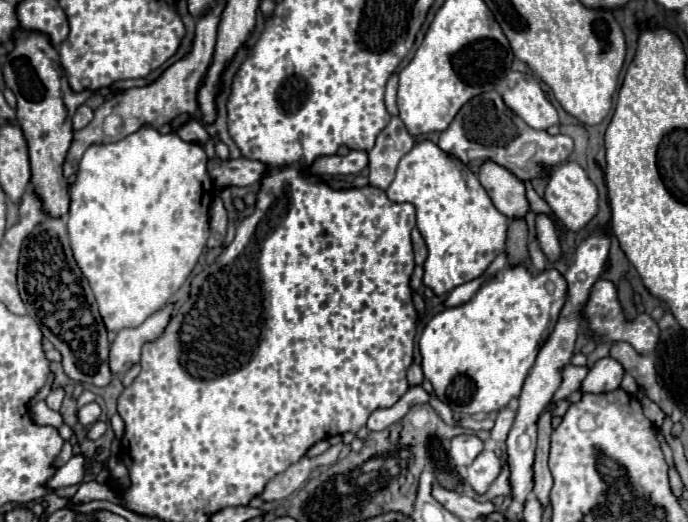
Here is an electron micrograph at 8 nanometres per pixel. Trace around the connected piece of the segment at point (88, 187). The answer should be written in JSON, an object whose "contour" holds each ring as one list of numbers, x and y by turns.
{"contour":[[143,127,137,133,125,137,117,143,91,145,85,151,85,155,79,163,79,169,77,169,75,183,71,185,71,209,67,215,67,231,69,231,69,239,71,239,73,257,95,293,99,313,101,313,103,323,109,331,119,331,125,327,141,325,151,313,159,311,169,301,169,297,185,283,185,279,193,271,193,267,195,267,195,263,197,263,199,255,203,253,207,239,209,239,209,205,211,205,211,195,213,195,213,181,209,179,205,165,207,165,207,155,205,155,201,145,187,143,187,141,179,139,179,135,175,135,175,133,159,135,155,129,149,129,149,127]]}

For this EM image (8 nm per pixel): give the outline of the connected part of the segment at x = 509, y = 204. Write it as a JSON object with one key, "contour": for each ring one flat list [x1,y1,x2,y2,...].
{"contour":[[483,163,479,171,481,185,489,193,495,207,509,219,523,219,529,211,525,185,507,169,495,163]]}

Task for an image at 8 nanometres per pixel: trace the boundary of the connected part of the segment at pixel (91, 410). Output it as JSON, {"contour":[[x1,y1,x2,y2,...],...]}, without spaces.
{"contour":[[89,403,89,405,83,405,81,409,79,409,79,413,77,413,77,417,79,417,79,423,81,425,93,425,97,419,99,419,99,415,101,415,101,409,99,409,99,405,97,403]]}

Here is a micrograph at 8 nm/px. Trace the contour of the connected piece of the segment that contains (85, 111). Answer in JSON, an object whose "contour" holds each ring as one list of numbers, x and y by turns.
{"contour":[[81,105,73,117,73,129,83,129,93,119,93,109,87,105]]}

